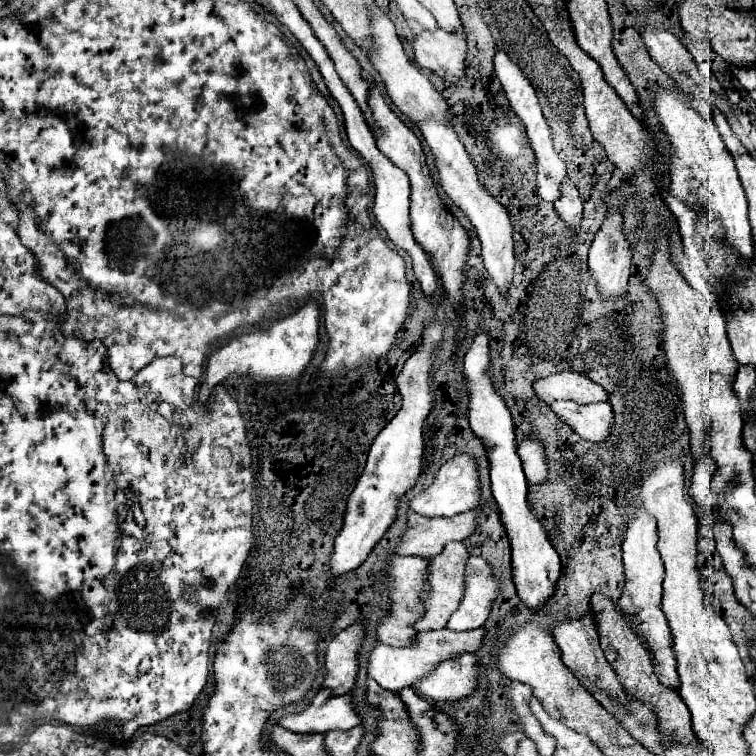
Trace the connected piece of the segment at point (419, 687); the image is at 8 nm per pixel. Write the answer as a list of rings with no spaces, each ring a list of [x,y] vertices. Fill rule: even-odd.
[[[472,653],[454,655],[440,661],[434,671],[418,679],[412,689],[428,699],[464,699],[476,685],[476,657]]]

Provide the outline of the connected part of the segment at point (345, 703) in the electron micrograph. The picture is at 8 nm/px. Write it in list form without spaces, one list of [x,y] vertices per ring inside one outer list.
[[[350,695],[330,697],[322,707],[308,705],[300,713],[288,713],[278,719],[278,725],[292,733],[326,733],[330,729],[352,729],[360,723],[352,709]]]

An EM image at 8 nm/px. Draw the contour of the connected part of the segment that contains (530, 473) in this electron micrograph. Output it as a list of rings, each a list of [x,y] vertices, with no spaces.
[[[536,439],[522,441],[518,445],[518,457],[522,461],[522,469],[530,483],[546,481],[546,457],[544,457],[544,447],[540,441]]]

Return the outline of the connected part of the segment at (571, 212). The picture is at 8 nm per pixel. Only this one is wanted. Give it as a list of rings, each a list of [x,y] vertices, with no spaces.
[[[566,179],[560,185],[560,199],[554,201],[554,209],[570,229],[578,227],[578,223],[582,219],[582,201],[578,197],[576,185],[572,185],[570,179]]]

